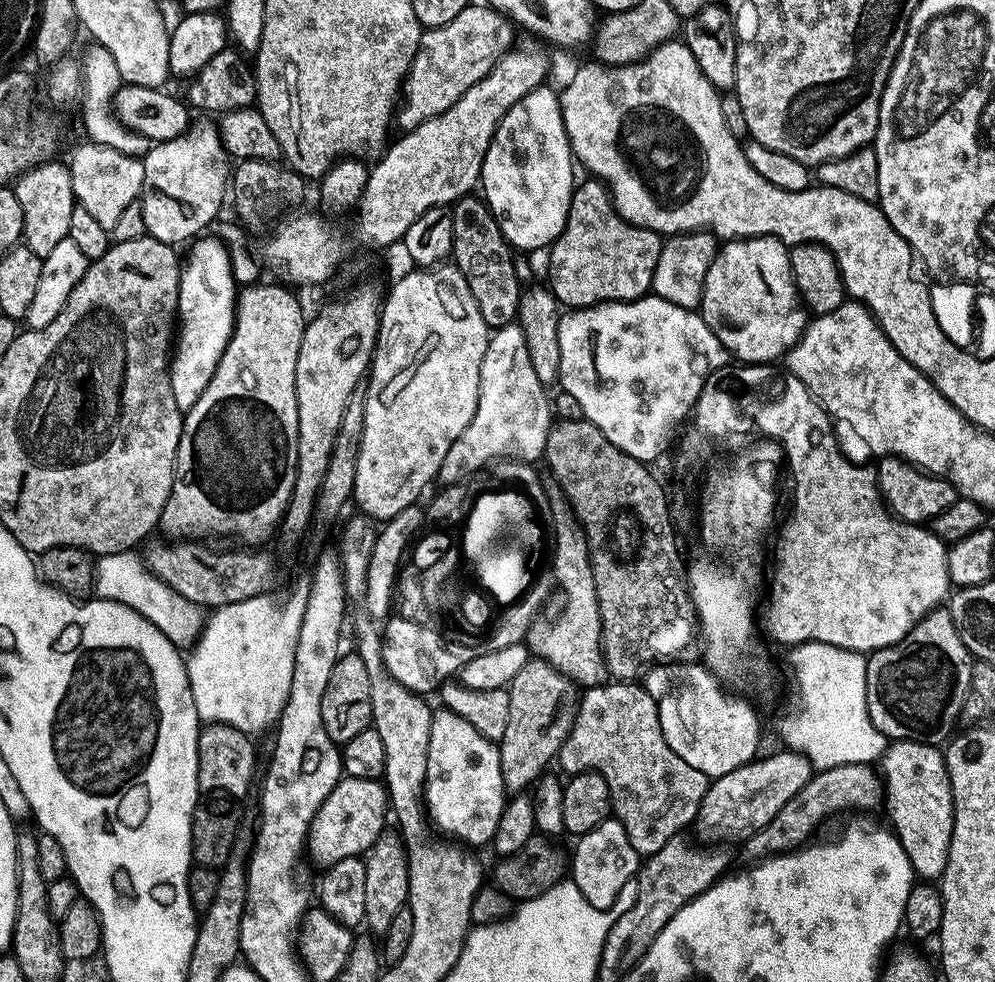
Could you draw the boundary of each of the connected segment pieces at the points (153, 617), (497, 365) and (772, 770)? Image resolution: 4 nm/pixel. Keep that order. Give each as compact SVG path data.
M135 551L99 557L94 564L94 592L99 599L113 600L140 612L155 628L162 630L162 634L166 634L173 646L181 650L191 649L204 631L205 613L197 604L182 598L182 594L163 584L153 572L148 571L143 559Z
M513 322L507 324L505 328L497 328L488 337L488 345L486 346L486 354L482 358L482 370L480 371L480 397L478 398L478 406L476 407L476 413L474 418L470 418L470 426L466 426L466 430L462 430L462 434L454 442L454 446L450 446L450 450L446 454L444 459L444 466L442 469L442 476L445 476L445 481L448 482L460 482L463 476L468 476L471 472L476 472L483 466L487 460L492 460L495 456L512 456L508 458L515 458L520 462L536 462L539 461L544 454L544 447L546 446L546 438L548 437L548 431L551 430L554 423L554 411L553 405L550 403L549 393L546 391L546 387L538 380L537 375L534 372L534 365L530 360L530 350L527 349L526 338L524 332L520 328L519 323Z
M783 751L773 756L761 755L748 764L738 766L738 770L730 770L730 774L715 777L702 798L699 823L708 828L721 828L724 832L743 834L766 827L778 810L782 810L782 806L786 806L786 802L790 802L790 798L794 798L794 794L798 794L798 790L802 790L802 786L806 786L814 775L812 763L802 753Z

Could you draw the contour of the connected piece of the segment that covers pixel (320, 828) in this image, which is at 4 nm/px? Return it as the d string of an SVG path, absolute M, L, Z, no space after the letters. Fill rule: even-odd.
M344 776L336 783L334 790L330 790L326 802L314 818L312 829L308 831L307 851L320 866L367 853L381 832L385 831L384 819L387 816L389 819L388 794L380 780L359 780L353 776Z

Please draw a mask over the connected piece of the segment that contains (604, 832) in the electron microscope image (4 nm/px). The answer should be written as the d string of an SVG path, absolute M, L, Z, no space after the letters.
M615 818L603 820L598 826L594 826L594 830L579 837L575 843L572 860L570 856L571 883L576 884L578 890L582 890L586 902L590 902L590 906L594 906L598 912L615 909L620 891L635 881L642 867L642 858L636 853L634 846L630 846L630 838L624 825Z

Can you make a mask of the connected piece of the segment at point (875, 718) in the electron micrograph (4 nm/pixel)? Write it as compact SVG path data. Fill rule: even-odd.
M937 606L924 619L915 624L896 644L890 648L878 648L867 657L866 706L870 722L889 741L918 740L931 741L935 724L939 722L948 699L955 688L967 690L972 687L972 665L974 657L962 642L954 626L954 618L947 607Z

